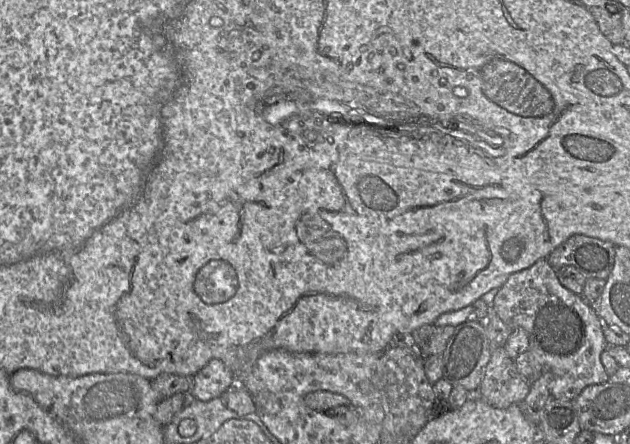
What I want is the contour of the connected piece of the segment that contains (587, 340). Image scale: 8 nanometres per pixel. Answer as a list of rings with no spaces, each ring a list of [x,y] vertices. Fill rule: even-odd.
[[[539,259],[529,268],[523,269],[521,271],[512,273],[507,281],[500,287],[498,293],[496,294],[493,304],[491,305],[492,312],[496,313],[499,318],[505,322],[511,328],[523,328],[529,338],[529,349],[534,355],[535,359],[542,365],[543,371],[549,370],[553,374],[553,380],[551,381],[551,396],[552,398],[561,401],[571,401],[576,396],[578,396],[582,390],[592,384],[605,383],[609,380],[609,375],[607,374],[605,367],[601,362],[601,353],[610,345],[608,345],[604,336],[604,324],[601,318],[593,310],[590,303],[588,303],[582,295],[578,295],[571,290],[567,289],[561,284],[558,279],[555,269],[550,265],[548,259]]]

